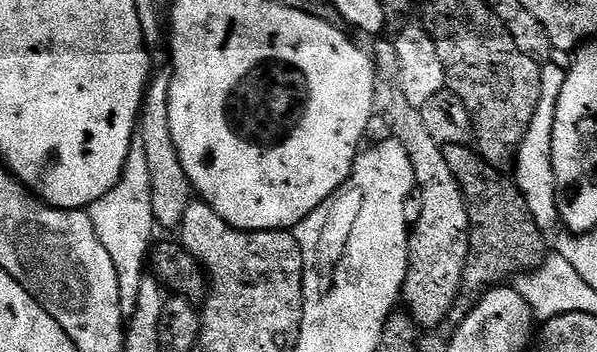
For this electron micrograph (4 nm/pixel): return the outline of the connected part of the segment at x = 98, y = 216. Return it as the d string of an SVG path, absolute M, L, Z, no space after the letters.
M139 139L132 142L132 149L124 164L124 174L118 179L116 186L102 195L102 199L95 201L87 210L87 215L94 223L94 231L102 247L106 247L110 259L114 259L114 271L118 273L120 306L125 311L130 311L136 306L138 287L146 275L146 258L153 240L152 229L156 225L152 210L150 167L146 164L146 151Z

